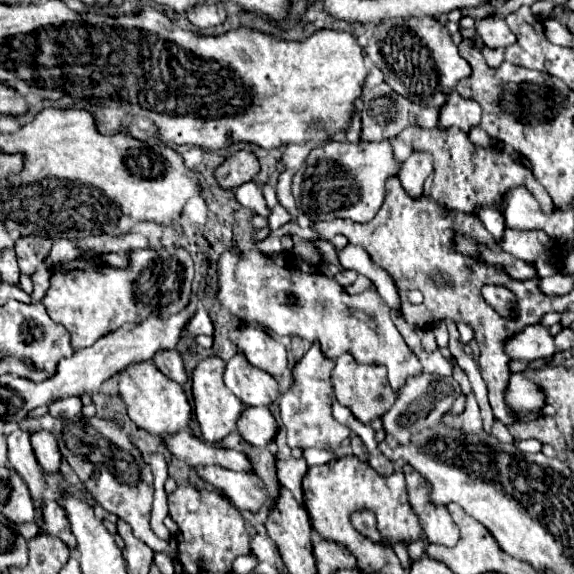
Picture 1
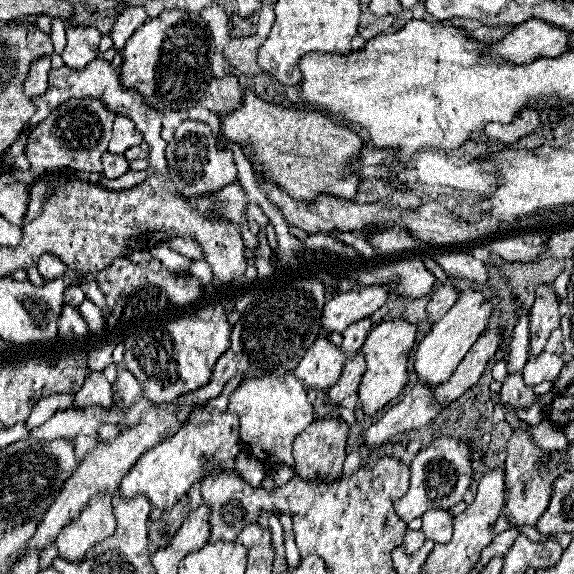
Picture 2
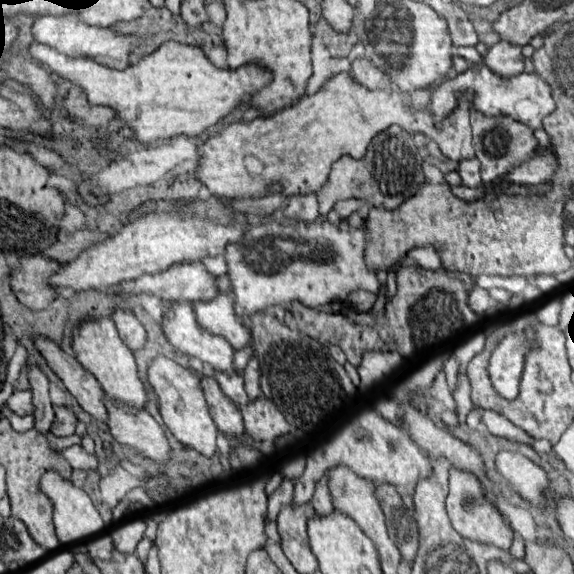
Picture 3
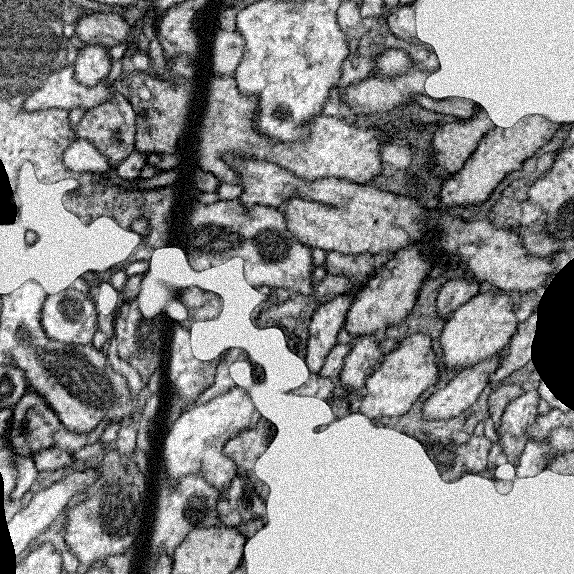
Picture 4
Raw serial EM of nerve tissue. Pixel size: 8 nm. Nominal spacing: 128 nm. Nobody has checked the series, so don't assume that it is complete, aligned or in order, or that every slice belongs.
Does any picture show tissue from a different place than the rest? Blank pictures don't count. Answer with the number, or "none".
none

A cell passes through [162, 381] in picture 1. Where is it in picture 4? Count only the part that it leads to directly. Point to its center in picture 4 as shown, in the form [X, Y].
[479, 331]

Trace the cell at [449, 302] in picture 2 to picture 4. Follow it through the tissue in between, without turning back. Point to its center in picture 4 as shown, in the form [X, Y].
[454, 294]

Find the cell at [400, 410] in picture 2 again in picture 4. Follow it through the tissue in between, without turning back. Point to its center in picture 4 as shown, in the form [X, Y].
[449, 403]

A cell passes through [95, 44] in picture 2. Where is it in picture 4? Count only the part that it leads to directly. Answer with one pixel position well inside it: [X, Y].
[93, 65]

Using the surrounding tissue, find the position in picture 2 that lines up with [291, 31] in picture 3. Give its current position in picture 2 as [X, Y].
[287, 35]

